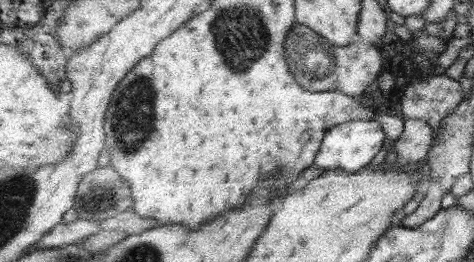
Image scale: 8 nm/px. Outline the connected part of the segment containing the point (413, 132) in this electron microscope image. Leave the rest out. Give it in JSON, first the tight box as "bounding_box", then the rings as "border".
{"bounding_box":[392,118,433,163],"border":[[[404,118],[404,131],[392,149],[397,153],[398,162],[414,163],[427,157],[433,143],[433,131],[422,119]]]}

